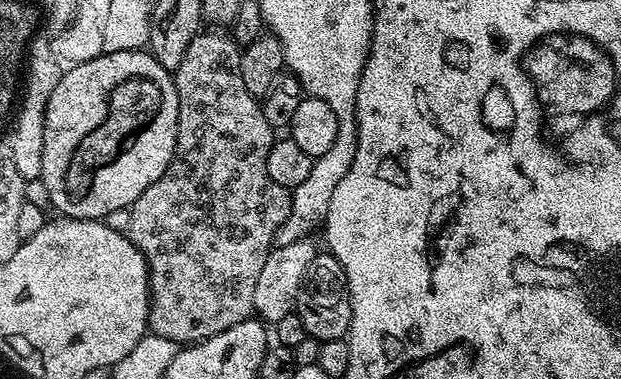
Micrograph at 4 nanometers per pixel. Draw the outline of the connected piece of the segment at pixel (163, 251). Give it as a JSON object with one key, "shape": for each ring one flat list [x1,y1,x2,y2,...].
{"shape":[[202,30,187,48,187,54,183,56,183,62,179,62,176,72,172,73,173,85,179,98,179,118,177,119,177,145,175,154,167,166,167,170,128,209,129,228,127,235,145,259,145,265,149,267,149,323,148,331,155,336,162,336,174,342,196,342,206,340,208,336,219,334,239,322,250,319,254,315,253,299,255,298,255,286,259,282,259,274,263,270,263,262,267,262,269,253,275,247,275,241,279,233,289,220,293,197,290,189,279,186,271,178,267,170,267,158,271,154,271,146,275,139,275,129,270,126,265,117,264,107,259,103,258,97,251,95,247,86,243,86,243,74,241,73,241,53,232,35,221,30]]}

